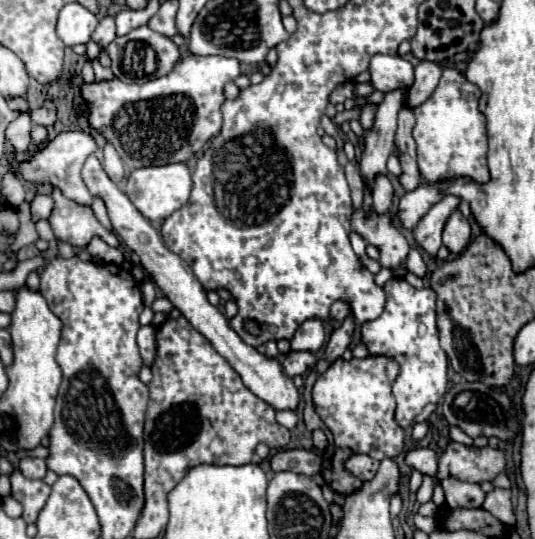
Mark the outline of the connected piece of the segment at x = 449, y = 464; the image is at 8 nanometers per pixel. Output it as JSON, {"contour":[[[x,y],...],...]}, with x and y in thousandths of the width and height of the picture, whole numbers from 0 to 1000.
{"contour":[[[845,818],[834,829],[834,837],[822,844],[819,889],[849,881],[879,896],[923,892],[923,885],[938,878],[942,866],[946,866],[946,855],[935,833],[920,833],[920,829],[890,833],[890,829],[871,829]]]}

